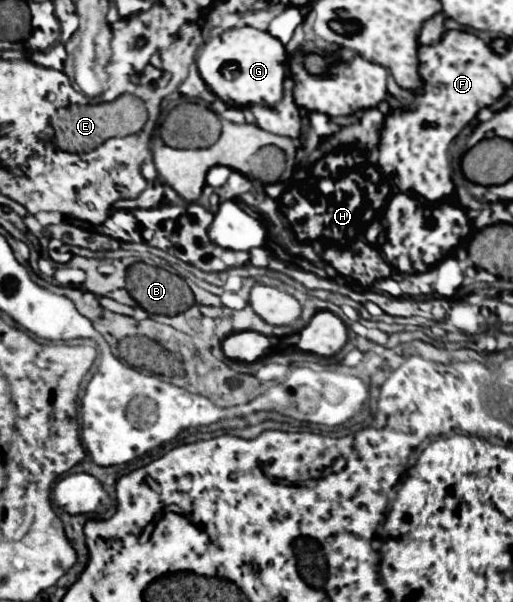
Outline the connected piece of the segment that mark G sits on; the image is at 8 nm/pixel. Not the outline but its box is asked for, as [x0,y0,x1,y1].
[197,28,287,108]

